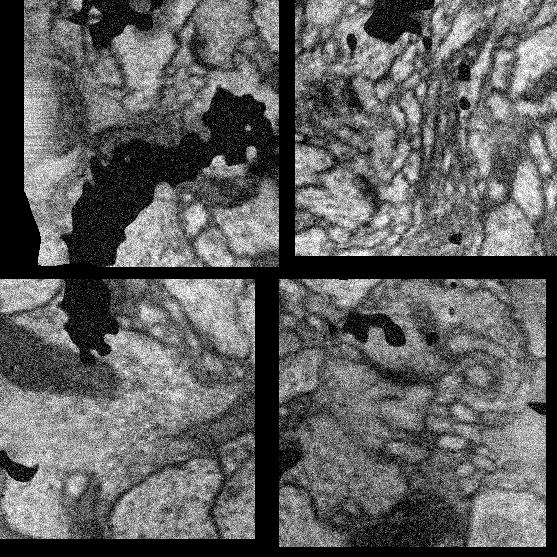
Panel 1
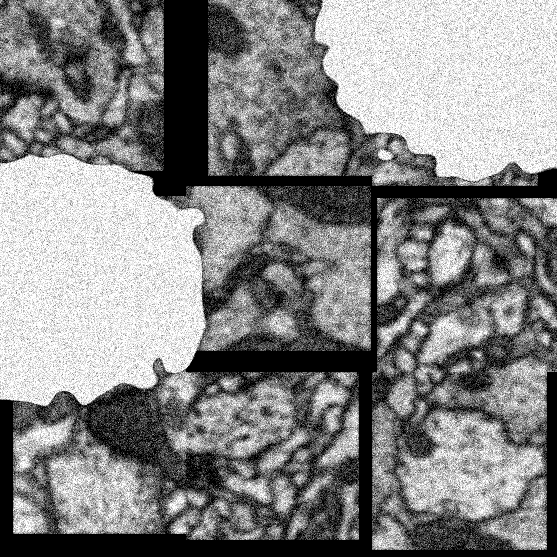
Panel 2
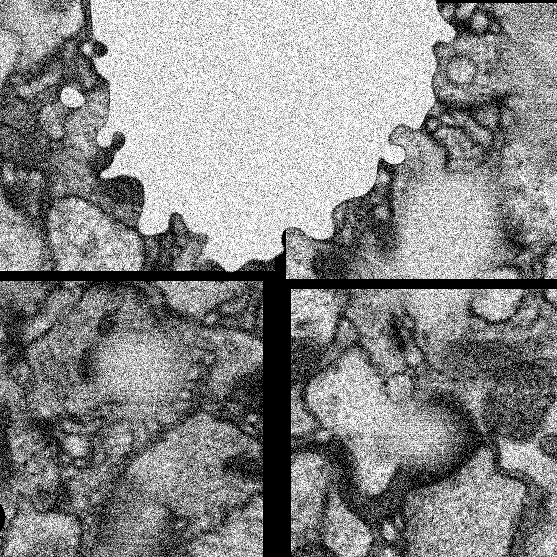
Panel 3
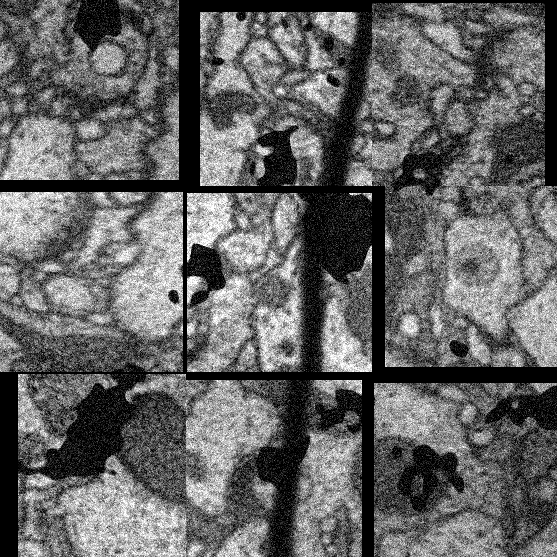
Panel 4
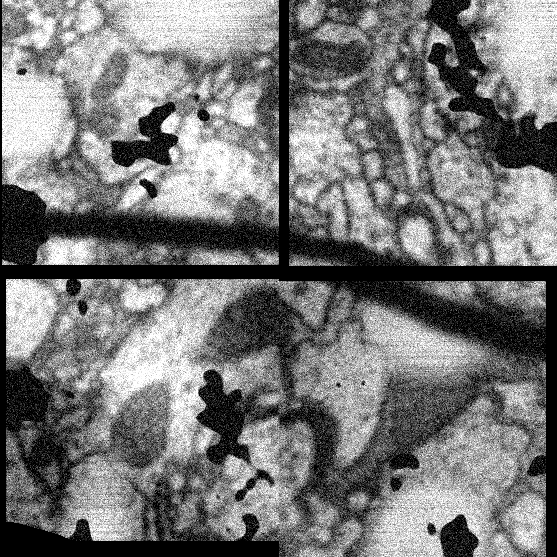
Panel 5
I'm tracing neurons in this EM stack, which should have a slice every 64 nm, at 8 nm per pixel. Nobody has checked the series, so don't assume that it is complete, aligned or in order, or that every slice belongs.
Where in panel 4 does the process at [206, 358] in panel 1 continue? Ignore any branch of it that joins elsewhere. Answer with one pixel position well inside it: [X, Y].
[450, 391]

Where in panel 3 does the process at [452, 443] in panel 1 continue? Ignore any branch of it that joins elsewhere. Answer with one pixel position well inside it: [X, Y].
[78, 446]

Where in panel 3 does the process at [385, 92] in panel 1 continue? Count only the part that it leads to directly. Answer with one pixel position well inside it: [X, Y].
[487, 116]

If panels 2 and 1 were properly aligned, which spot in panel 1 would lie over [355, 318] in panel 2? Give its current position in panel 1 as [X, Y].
[40, 508]

